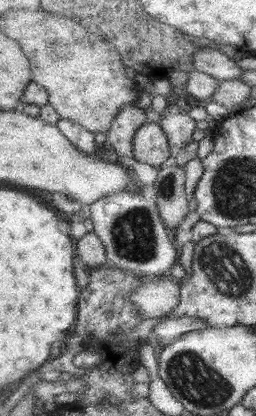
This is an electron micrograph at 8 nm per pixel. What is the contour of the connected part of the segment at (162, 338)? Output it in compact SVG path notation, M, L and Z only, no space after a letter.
M166 318L154 326L151 336L154 338L154 343L166 347L169 344L175 343L182 335L188 334L188 332L204 329L210 326L211 324L208 321L199 318Z

